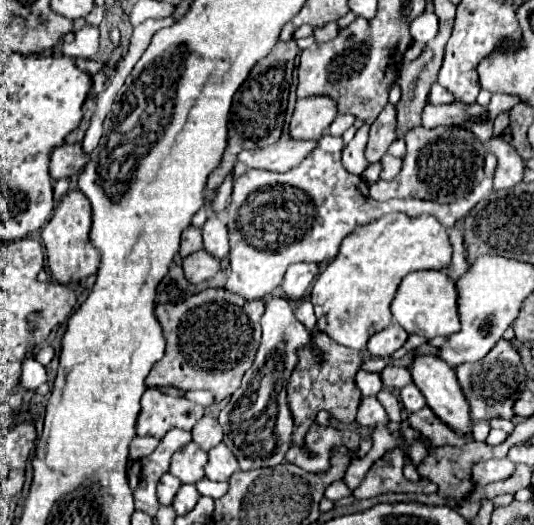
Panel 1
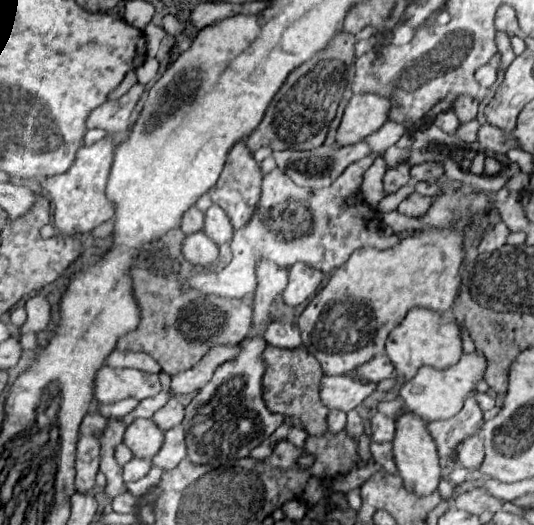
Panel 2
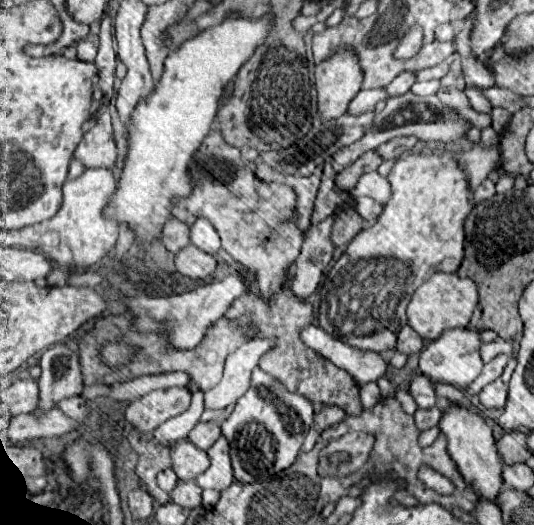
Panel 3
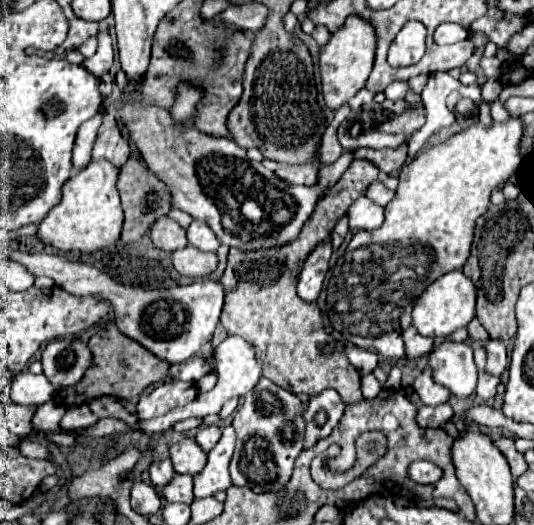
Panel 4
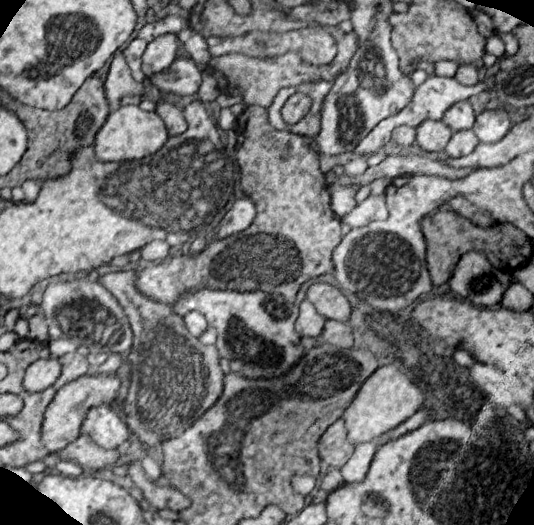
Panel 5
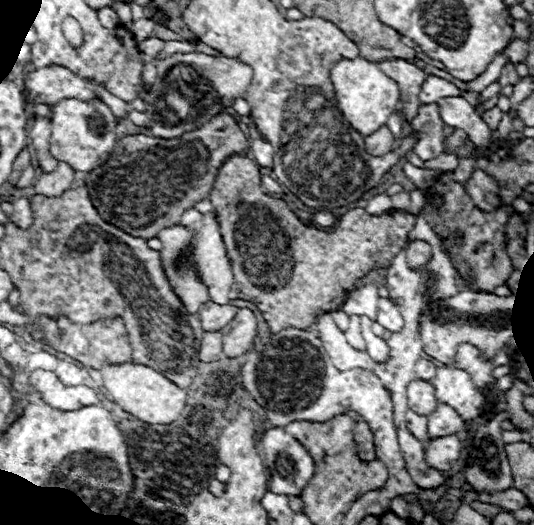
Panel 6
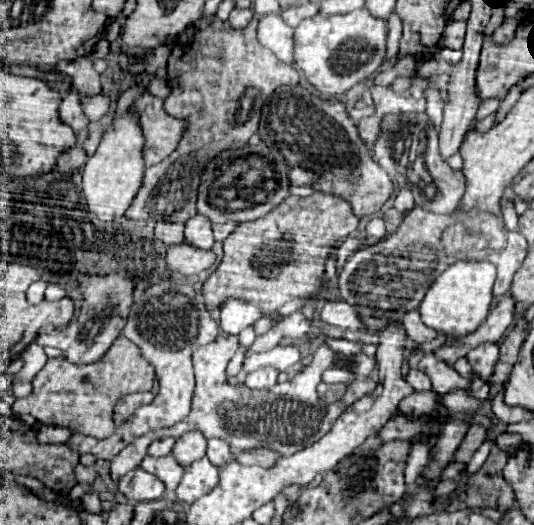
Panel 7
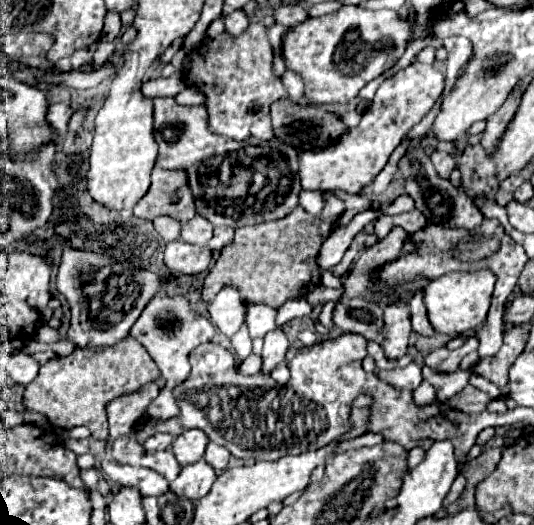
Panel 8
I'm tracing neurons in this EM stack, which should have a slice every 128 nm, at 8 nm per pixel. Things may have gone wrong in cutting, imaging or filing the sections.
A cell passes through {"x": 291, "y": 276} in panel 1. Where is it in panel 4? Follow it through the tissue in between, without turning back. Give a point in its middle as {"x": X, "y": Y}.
{"x": 310, "y": 283}

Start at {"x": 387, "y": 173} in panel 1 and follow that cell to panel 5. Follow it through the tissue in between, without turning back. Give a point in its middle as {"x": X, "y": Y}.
{"x": 99, "y": 209}

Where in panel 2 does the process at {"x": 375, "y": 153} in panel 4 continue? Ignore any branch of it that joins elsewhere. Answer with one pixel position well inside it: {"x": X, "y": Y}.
{"x": 432, "y": 170}

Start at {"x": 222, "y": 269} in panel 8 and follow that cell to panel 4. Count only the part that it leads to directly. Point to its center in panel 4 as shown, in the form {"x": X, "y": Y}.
{"x": 263, "y": 306}

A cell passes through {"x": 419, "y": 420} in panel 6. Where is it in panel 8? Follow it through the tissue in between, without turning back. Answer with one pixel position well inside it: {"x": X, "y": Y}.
{"x": 157, "y": 442}

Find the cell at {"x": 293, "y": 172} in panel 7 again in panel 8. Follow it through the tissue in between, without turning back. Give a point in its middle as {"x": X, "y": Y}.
{"x": 351, "y": 165}

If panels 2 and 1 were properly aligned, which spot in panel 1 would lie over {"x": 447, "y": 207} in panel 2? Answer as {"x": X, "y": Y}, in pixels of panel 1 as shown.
{"x": 429, "y": 167}

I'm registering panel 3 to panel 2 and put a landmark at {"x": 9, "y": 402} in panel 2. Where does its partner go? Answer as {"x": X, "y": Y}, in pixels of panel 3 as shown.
{"x": 48, "y": 457}

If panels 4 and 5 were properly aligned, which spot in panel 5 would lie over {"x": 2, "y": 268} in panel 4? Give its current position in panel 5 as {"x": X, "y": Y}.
{"x": 499, "y": 391}

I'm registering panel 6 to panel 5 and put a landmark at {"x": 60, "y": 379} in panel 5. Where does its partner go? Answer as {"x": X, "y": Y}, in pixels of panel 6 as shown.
{"x": 110, "y": 85}

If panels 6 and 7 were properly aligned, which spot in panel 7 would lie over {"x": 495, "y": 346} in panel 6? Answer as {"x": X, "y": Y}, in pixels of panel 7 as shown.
{"x": 258, "y": 505}

